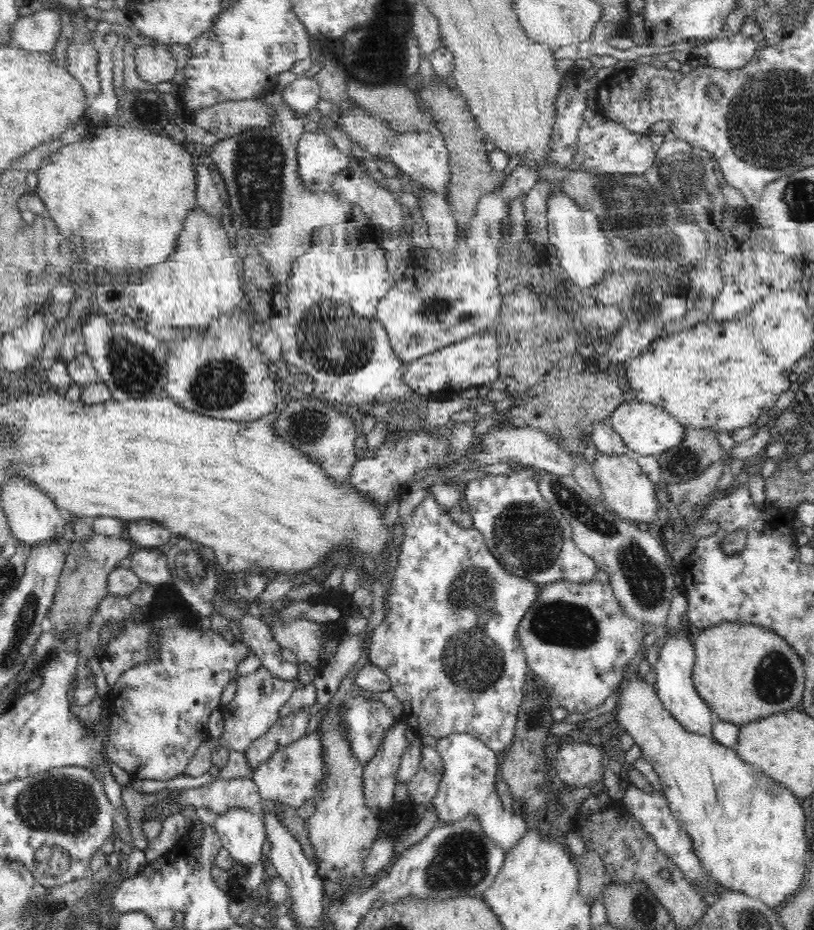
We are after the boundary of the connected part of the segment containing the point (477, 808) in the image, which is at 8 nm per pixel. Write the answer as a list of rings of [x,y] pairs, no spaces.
[[[450,734],[436,737],[436,750],[440,753],[444,765],[443,778],[436,796],[431,800],[437,821],[433,828],[462,822],[466,818],[475,818],[488,840],[508,854],[524,838],[528,822],[519,812],[506,812],[496,789],[496,780],[500,778],[501,757],[494,754],[480,739],[471,734]]]

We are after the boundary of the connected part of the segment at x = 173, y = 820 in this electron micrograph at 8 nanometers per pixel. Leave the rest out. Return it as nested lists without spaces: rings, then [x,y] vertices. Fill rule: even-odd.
[[[173,811],[164,818],[159,837],[154,842],[150,842],[150,848],[146,850],[147,862],[155,861],[164,853],[172,852],[179,843],[184,841],[183,821],[184,818],[179,811]]]

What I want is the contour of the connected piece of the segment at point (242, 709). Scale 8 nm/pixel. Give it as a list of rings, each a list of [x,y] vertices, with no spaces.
[[[297,662],[296,664],[298,666],[298,676],[294,679],[275,678],[262,667],[258,668],[254,673],[248,674],[248,676],[238,677],[234,698],[221,709],[224,719],[223,731],[217,737],[211,736],[199,746],[199,749],[192,756],[190,764],[188,764],[185,774],[191,777],[206,774],[207,769],[213,764],[211,761],[212,752],[218,750],[218,748],[246,753],[252,742],[262,738],[280,718],[278,712],[292,698],[296,688],[313,684],[314,678],[319,674],[319,666],[313,666],[308,662]]]

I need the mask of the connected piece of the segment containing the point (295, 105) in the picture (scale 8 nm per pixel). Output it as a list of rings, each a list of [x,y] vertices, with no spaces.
[[[298,78],[280,89],[281,97],[292,111],[301,115],[317,108],[320,102],[320,86],[314,78]]]

